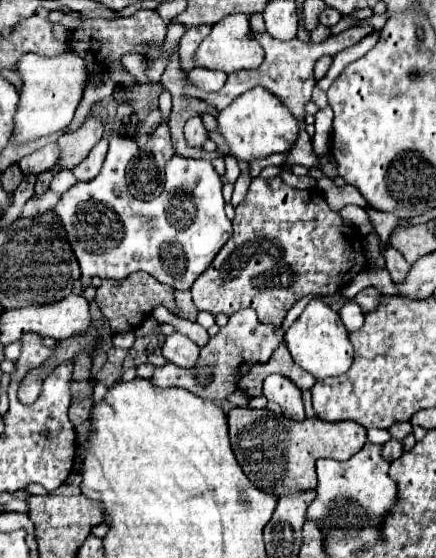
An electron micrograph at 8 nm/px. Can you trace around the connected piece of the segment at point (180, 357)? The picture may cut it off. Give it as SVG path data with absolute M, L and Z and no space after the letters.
M173 333L165 339L165 345L161 347L161 353L167 359L167 363L189 369L197 363L199 347L189 337L185 337L181 333Z

